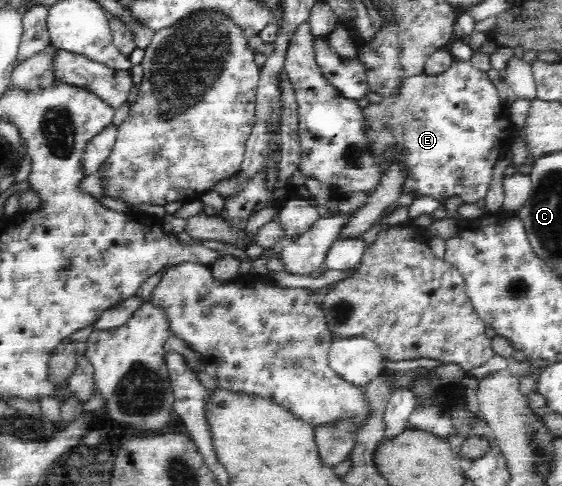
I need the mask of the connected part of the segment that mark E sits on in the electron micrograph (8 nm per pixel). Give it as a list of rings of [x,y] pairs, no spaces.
[[[455,61],[449,68],[440,74],[425,74],[425,71],[419,72],[418,74],[413,74],[412,76],[407,76],[401,80],[401,83],[398,83],[398,86],[386,96],[383,96],[381,103],[372,103],[370,102],[367,107],[362,107],[361,109],[361,118],[365,121],[365,127],[363,127],[363,134],[365,134],[365,142],[367,142],[367,153],[373,156],[375,164],[378,164],[380,171],[382,171],[382,179],[385,177],[385,173],[389,171],[391,165],[398,165],[402,167],[404,171],[405,181],[399,189],[399,194],[402,195],[411,195],[415,199],[421,199],[421,197],[433,197],[437,199],[440,203],[444,203],[447,199],[459,197],[465,205],[475,205],[479,201],[485,199],[487,191],[491,189],[491,183],[493,183],[493,173],[495,173],[495,163],[499,161],[509,150],[510,146],[513,145],[514,140],[516,139],[517,134],[515,133],[515,126],[510,121],[510,115],[508,108],[505,104],[501,102],[501,99],[498,95],[497,87],[487,76],[487,72],[475,68],[471,61]]]

